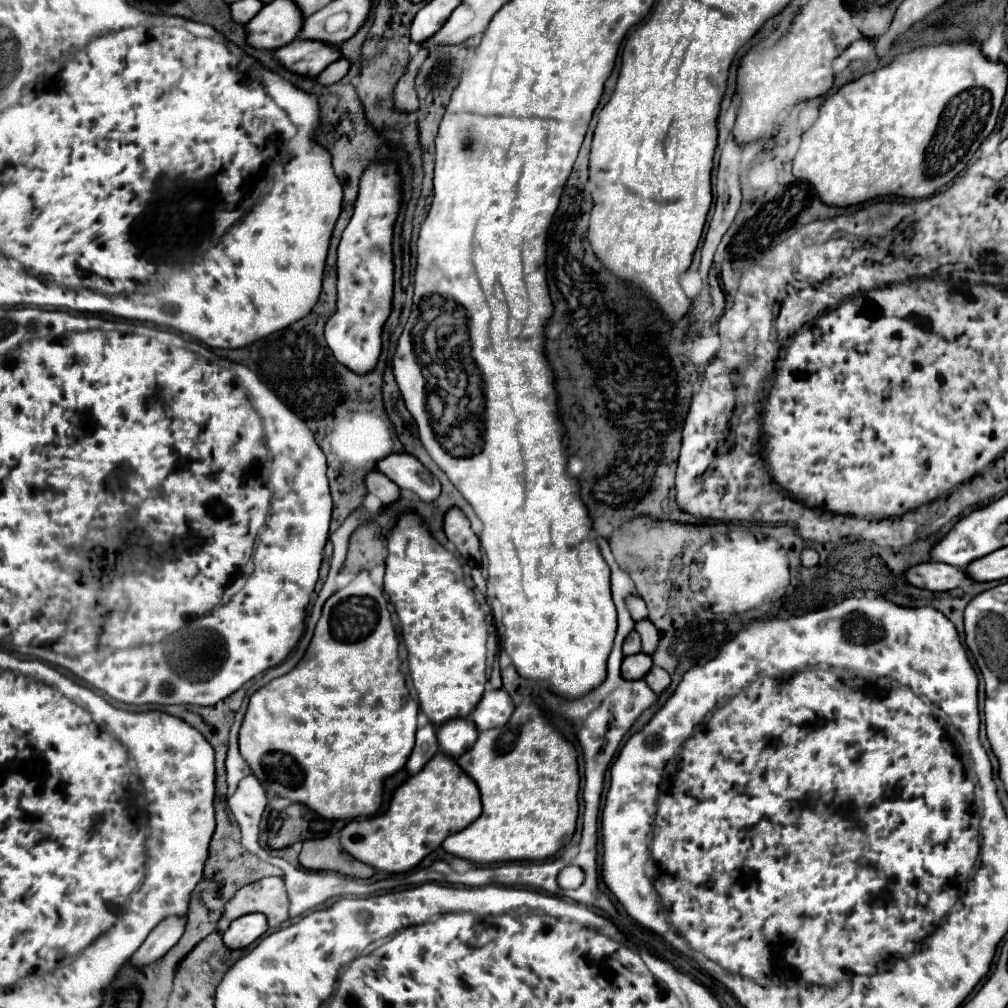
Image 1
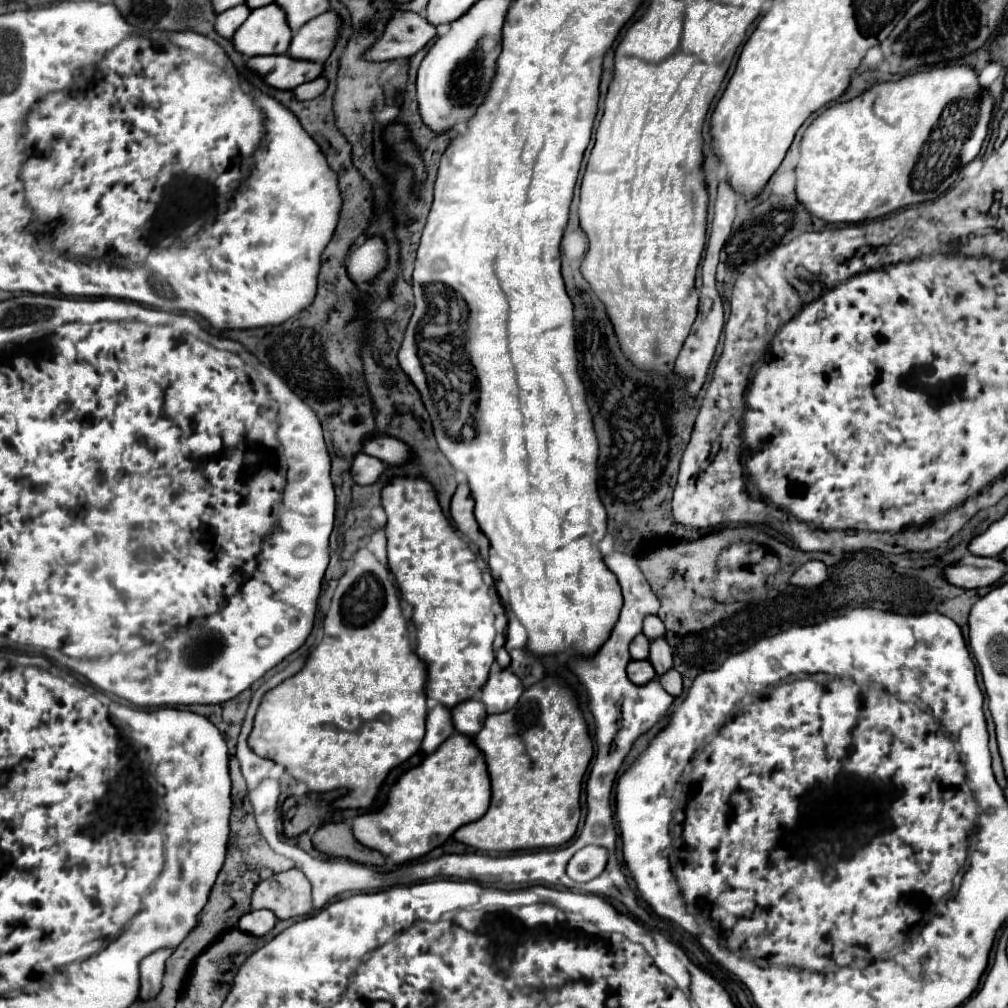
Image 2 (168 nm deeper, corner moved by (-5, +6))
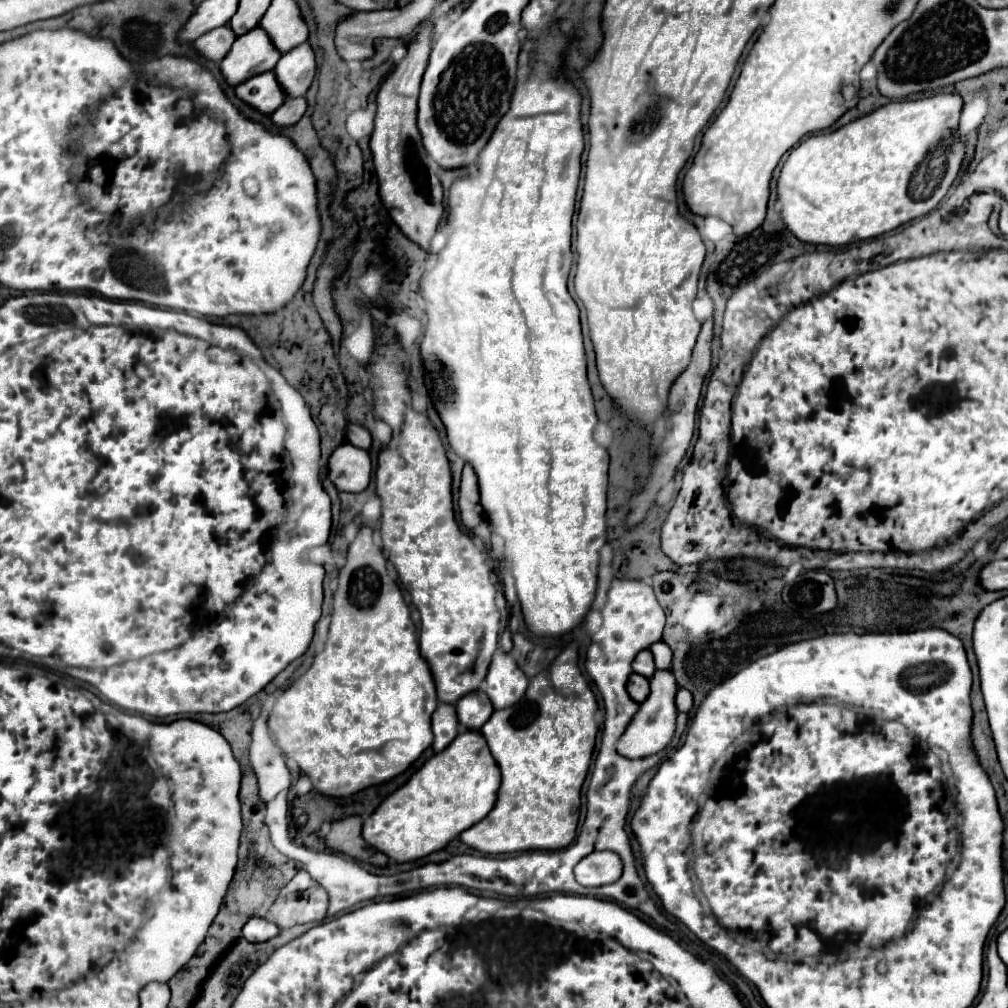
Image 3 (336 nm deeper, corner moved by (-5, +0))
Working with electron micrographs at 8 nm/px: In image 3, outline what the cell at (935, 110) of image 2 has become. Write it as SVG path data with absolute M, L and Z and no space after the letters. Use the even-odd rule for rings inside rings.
M938 94L934 98L922 98L916 102L904 100L904 102L890 102L882 108L878 108L872 114L862 116L860 120L854 120L842 128L838 128L832 134L814 134L810 138L806 138L800 146L796 146L786 164L780 170L780 178L778 178L778 200L782 204L782 222L786 224L786 228L800 240L800 242L808 242L808 244L824 244L824 246L844 246L848 242L860 242L860 240L868 240L868 238L876 238L880 234L886 234L918 216L928 214L932 208L938 206L938 202L946 196L948 188L952 186L960 164L962 164L962 156L964 156L964 146L956 136L956 128L958 128L958 118L960 118L960 110L962 110L962 98L958 94Z

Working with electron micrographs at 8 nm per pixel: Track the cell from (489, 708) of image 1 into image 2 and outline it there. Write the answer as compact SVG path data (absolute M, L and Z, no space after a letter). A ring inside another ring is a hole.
M496 668L490 674L486 686L482 688L480 700L484 702L488 714L500 714L512 710L522 692L524 692L522 682L518 682L518 678L510 670Z

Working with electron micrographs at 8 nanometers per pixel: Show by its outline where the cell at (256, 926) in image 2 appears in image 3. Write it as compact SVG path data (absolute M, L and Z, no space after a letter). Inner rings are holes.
M250 918L244 926L244 938L248 942L266 942L274 936L278 936L278 926L264 920L264 918Z

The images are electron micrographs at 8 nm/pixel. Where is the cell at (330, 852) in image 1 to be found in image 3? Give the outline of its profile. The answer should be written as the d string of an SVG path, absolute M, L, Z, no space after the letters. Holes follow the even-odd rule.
M348 816L332 822L332 828L326 836L326 844L338 852L344 852L356 860L386 866L388 856L376 848L370 848L362 838L362 816Z

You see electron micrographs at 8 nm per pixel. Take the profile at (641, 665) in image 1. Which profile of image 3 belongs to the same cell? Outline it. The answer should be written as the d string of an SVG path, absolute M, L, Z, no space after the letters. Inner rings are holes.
M632 674L630 680L628 680L628 694L630 694L630 698L632 698L634 702L642 704L642 702L648 698L648 694L650 694L648 678L638 676L638 674Z

